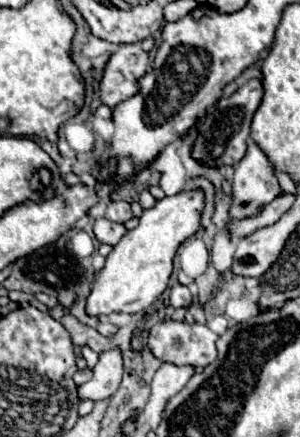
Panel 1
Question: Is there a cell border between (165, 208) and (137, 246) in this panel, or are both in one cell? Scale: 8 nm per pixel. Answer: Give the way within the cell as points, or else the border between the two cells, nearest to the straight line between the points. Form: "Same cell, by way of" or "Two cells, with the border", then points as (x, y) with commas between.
Same cell, by way of (149, 224)

